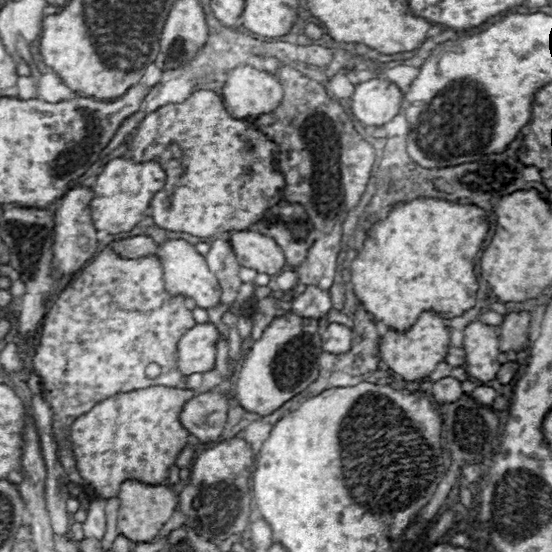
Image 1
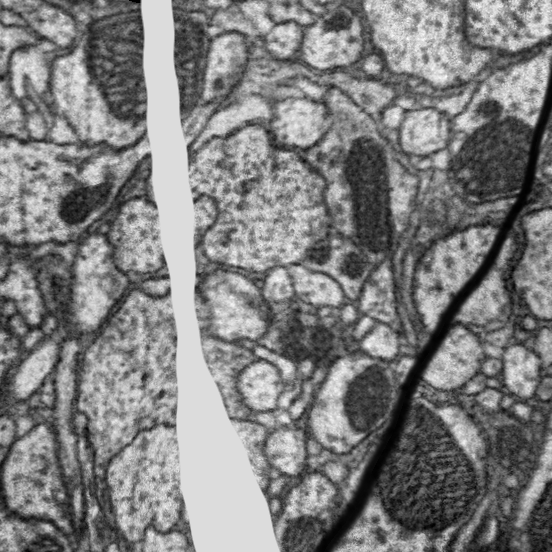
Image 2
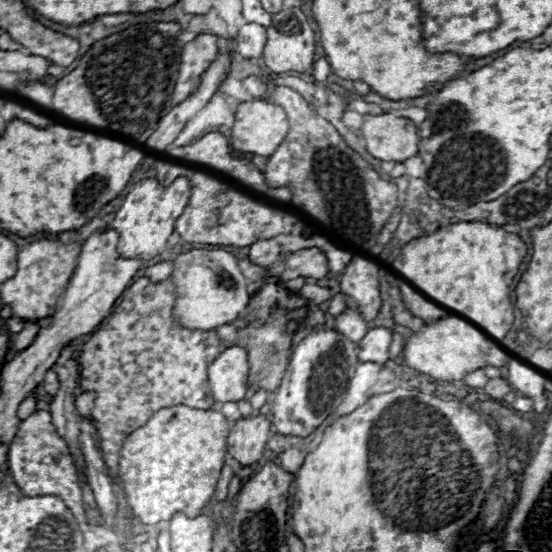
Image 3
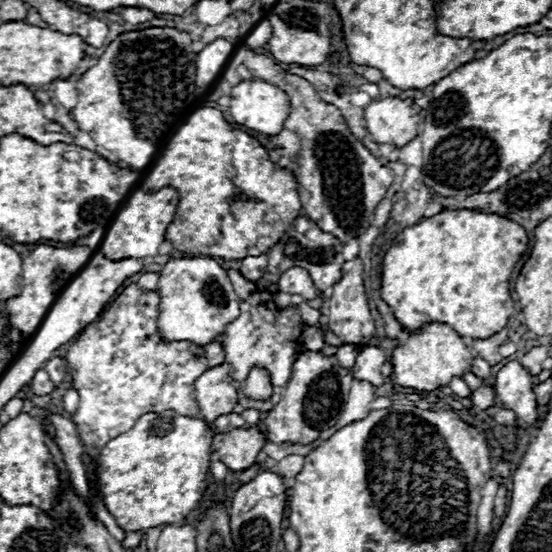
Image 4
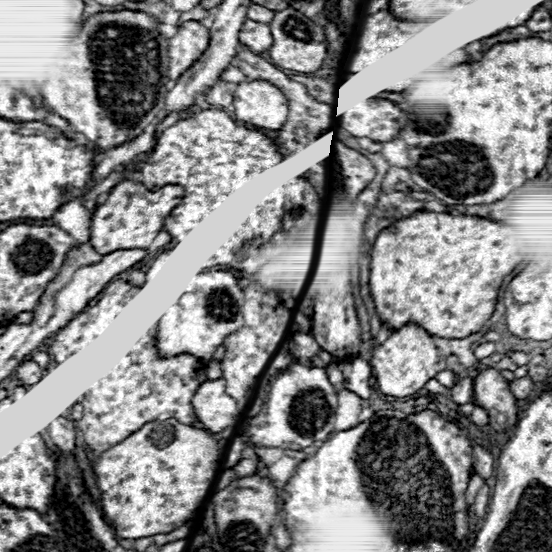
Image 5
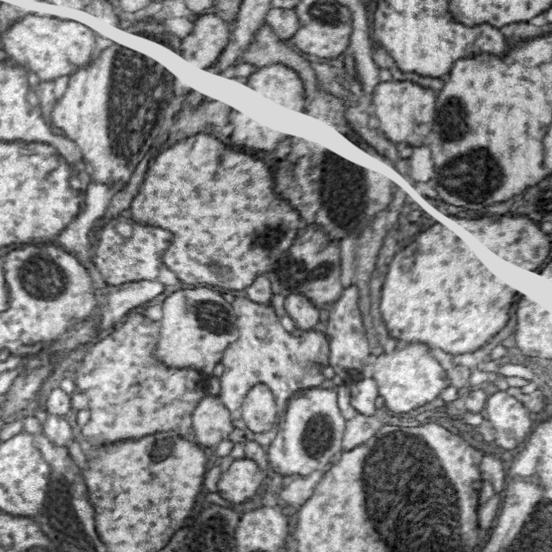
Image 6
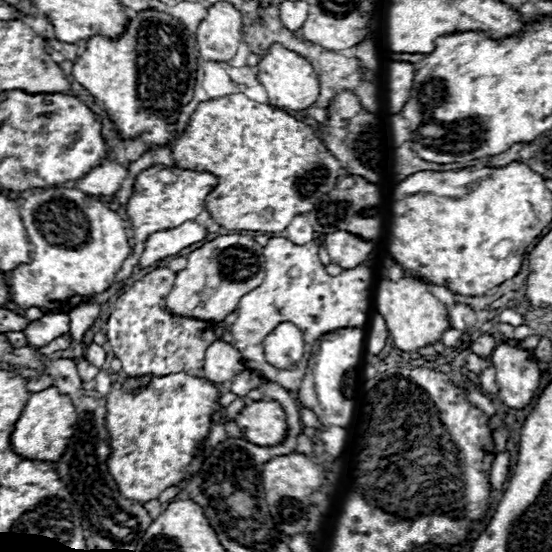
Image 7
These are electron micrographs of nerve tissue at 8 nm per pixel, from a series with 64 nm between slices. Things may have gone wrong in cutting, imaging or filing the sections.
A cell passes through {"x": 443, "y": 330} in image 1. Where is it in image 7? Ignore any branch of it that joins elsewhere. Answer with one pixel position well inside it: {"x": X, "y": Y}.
{"x": 414, "y": 317}

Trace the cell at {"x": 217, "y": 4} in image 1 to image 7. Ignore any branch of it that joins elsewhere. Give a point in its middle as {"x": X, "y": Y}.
{"x": 294, "y": 13}

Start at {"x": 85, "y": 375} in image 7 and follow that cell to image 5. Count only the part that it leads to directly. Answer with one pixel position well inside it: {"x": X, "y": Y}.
{"x": 61, "y": 430}

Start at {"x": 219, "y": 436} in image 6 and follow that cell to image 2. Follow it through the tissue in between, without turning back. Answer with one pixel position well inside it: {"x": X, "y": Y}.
{"x": 260, "y": 384}

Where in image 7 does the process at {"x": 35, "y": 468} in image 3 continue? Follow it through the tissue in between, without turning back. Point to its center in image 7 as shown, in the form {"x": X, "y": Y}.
{"x": 45, "y": 427}

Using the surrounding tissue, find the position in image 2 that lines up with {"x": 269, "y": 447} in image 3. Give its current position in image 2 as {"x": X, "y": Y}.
{"x": 311, "y": 460}

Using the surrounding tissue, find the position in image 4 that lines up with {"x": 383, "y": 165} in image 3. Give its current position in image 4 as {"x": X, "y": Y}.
{"x": 383, "y": 149}

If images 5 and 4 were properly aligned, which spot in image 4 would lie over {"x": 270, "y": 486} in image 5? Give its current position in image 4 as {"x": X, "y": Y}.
{"x": 281, "y": 484}

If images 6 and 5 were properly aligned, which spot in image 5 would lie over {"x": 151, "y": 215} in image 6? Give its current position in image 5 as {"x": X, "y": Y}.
{"x": 161, "y": 177}

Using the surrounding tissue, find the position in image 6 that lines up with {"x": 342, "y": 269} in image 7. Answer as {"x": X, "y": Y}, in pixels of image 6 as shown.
{"x": 302, "y": 332}

